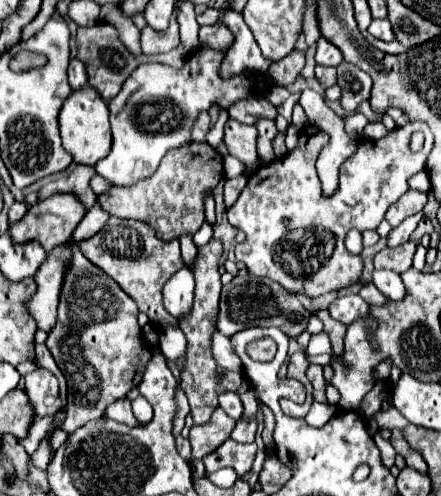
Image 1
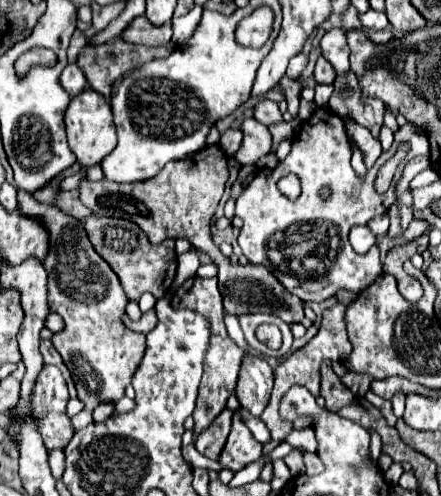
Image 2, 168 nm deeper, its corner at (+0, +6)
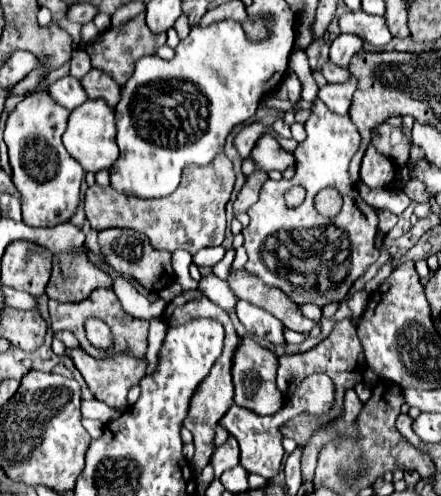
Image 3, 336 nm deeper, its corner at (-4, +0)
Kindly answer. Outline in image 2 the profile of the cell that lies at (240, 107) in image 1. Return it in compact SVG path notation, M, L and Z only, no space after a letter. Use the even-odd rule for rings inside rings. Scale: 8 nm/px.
M261 100L257 106L255 106L255 118L265 124L265 126L271 126L271 124L277 124L277 122L283 122L283 116L281 116L281 110L275 102L271 100Z

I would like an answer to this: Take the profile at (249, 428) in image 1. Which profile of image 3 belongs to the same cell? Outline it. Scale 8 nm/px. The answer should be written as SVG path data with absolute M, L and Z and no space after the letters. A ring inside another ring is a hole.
M243 338L243 344L233 356L233 384L235 384L235 404L243 408L251 408L257 414L275 414L283 408L283 394L275 384L277 374L277 358L267 348L259 346L251 338Z

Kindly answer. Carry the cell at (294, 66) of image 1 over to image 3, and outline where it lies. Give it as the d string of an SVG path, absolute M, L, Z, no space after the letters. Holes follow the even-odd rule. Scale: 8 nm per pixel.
M289 70L289 74L285 76L285 86L289 90L289 100L297 102L299 92L301 92L301 82L299 82L299 76L293 70Z

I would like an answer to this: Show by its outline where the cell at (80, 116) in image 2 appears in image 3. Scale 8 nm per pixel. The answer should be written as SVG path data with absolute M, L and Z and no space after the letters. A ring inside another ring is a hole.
M87 100L85 104L77 106L71 116L69 116L69 124L67 130L63 134L63 144L67 148L67 152L85 168L85 172L99 172L99 170L107 170L113 166L113 162L119 156L119 148L115 142L115 114L113 108L107 106L105 100Z

